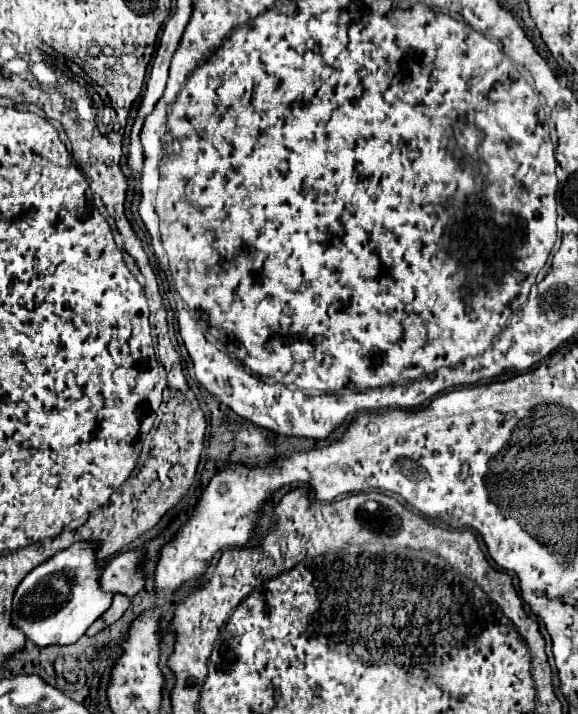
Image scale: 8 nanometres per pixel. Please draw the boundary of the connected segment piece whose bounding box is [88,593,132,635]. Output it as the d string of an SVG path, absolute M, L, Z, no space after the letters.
M122 593L114 595L112 607L110 607L110 609L88 629L88 635L96 635L96 633L98 633L100 629L104 629L106 625L112 625L114 621L118 621L130 605L132 605L132 599L130 599L130 597L126 597L126 595L122 595Z

